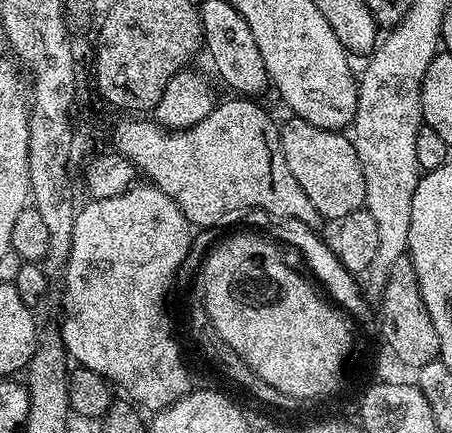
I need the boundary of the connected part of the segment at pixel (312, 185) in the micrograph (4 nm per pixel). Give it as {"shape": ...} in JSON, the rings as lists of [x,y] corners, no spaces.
{"shape":[[[298,118],[282,125],[279,145],[297,186],[305,190],[309,202],[317,206],[324,221],[338,222],[345,214],[353,214],[365,205],[365,174],[361,174],[361,158],[357,158],[350,135],[339,130],[325,130]]]}

